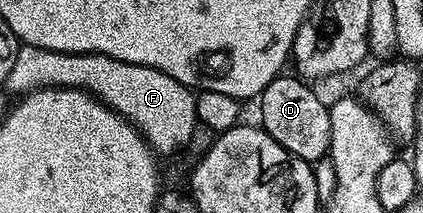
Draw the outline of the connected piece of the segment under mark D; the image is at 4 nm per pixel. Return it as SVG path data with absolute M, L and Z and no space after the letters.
M281 76L265 81L264 91L260 94L259 125L286 152L298 156L302 160L315 164L319 158L325 157L330 148L330 112L326 102L323 102L307 81L299 77Z

